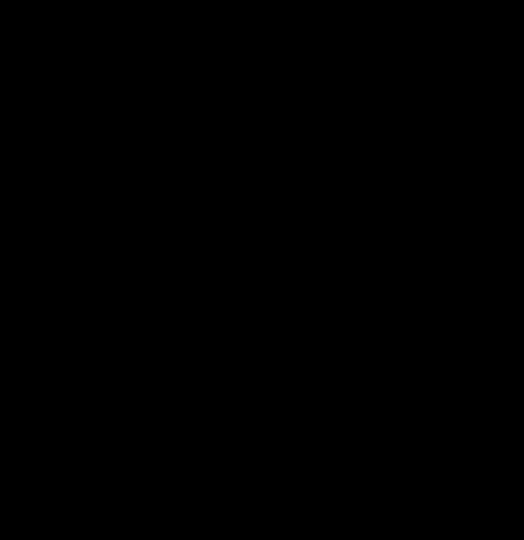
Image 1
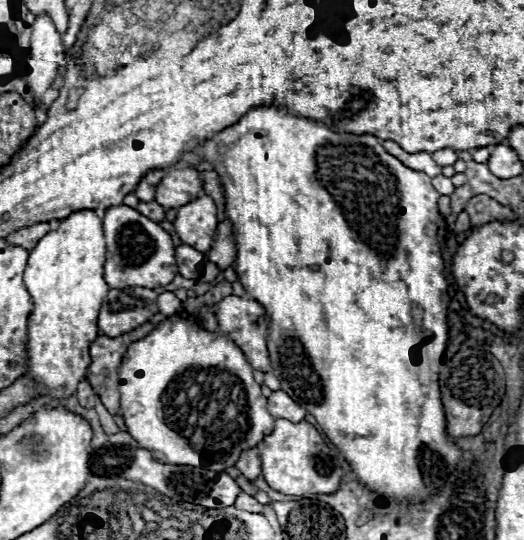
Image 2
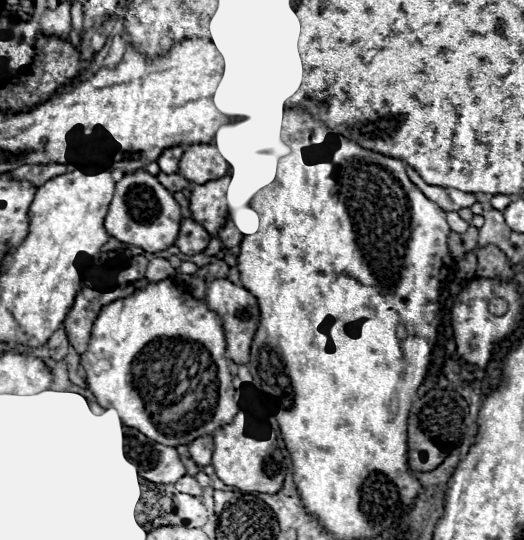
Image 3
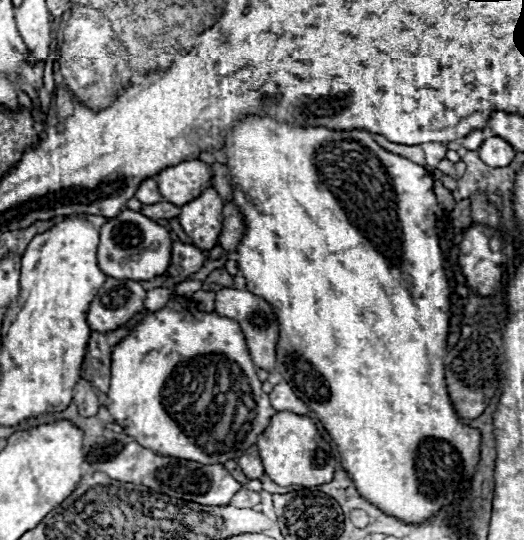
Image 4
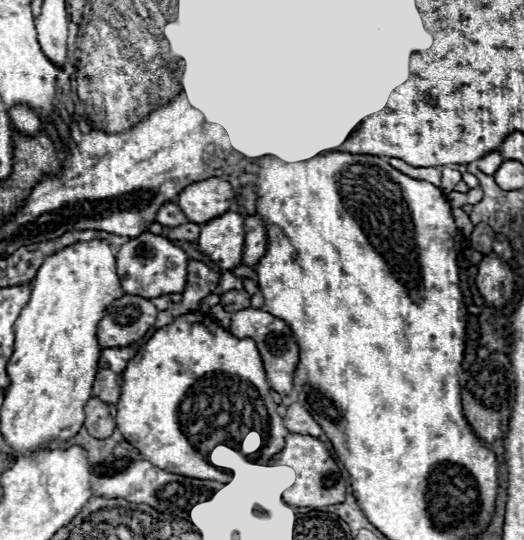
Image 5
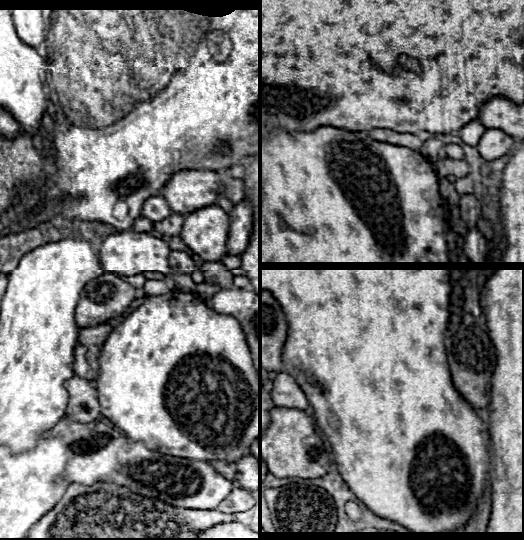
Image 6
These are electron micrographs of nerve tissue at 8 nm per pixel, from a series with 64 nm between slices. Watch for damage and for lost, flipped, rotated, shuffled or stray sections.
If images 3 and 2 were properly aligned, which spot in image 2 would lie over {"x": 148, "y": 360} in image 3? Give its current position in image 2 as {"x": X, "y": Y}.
{"x": 177, "y": 393}

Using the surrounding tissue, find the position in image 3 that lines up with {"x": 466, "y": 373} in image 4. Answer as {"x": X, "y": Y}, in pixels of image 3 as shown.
{"x": 432, "y": 423}

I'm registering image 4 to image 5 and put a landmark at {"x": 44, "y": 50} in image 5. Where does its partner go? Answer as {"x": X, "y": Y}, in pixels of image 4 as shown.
{"x": 25, "y": 34}

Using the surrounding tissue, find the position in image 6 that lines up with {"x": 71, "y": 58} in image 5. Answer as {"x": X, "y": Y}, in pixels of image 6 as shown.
{"x": 47, "y": 50}

